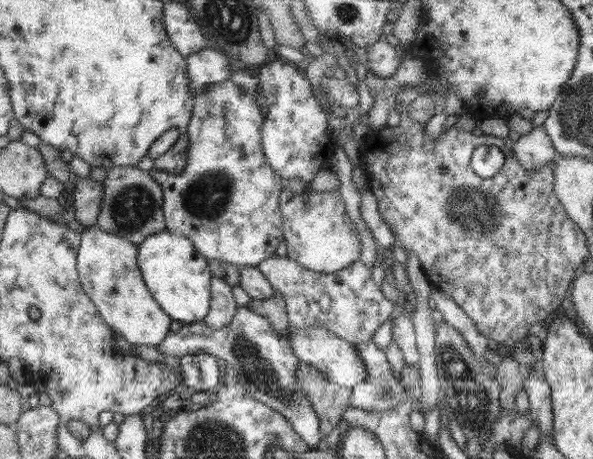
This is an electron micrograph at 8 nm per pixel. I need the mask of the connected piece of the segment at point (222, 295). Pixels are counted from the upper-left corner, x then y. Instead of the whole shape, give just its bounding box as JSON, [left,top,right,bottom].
[205,277,239,330]

